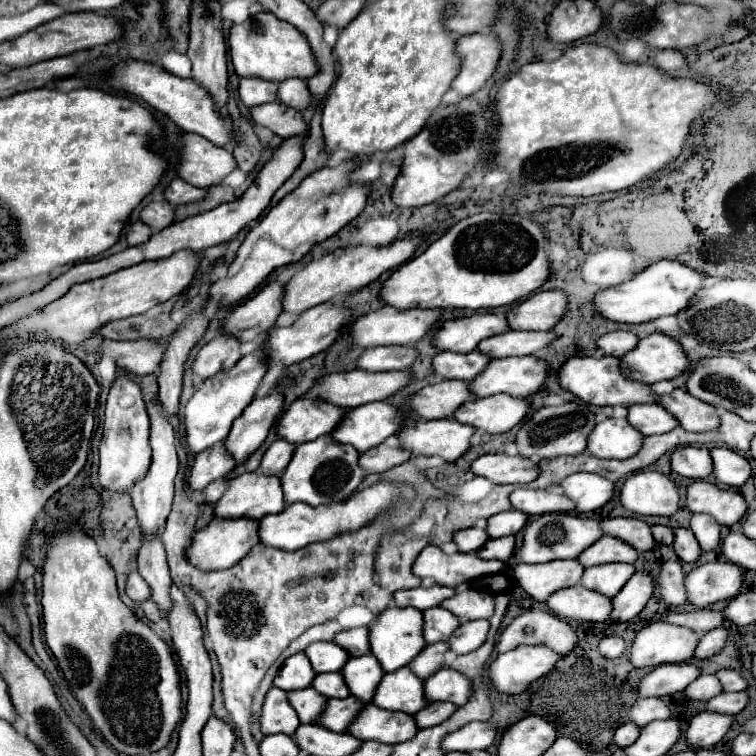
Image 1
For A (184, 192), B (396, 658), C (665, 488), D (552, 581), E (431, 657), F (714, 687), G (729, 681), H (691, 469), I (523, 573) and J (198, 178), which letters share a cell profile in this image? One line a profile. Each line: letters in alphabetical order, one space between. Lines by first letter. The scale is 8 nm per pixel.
A
B
C
D I
E
F
G
H
J

